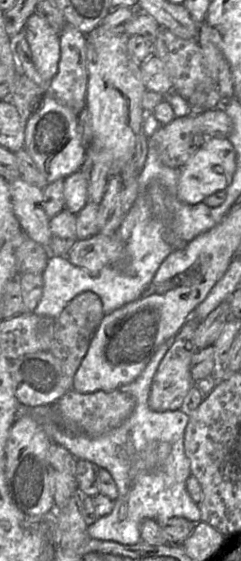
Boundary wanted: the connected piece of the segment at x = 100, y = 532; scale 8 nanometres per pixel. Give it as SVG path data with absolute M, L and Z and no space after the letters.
M173 338L163 343L151 358L141 374L132 382L122 385L118 390L130 394L135 399L132 414L118 427L99 436L89 436L77 430L66 421L51 405L26 407L19 405L17 418L22 415L32 416L42 427L51 444L58 444L66 448L77 460L87 460L98 468L107 470L117 487L117 498L110 514L99 517L96 522L88 526L89 538L113 541L122 545L134 545L141 542L140 527L145 519L155 521L167 520L172 517L182 517L197 524L201 521L201 513L186 489L186 481L191 476L190 462L184 451L184 433L189 421L189 413L183 410L155 412L148 406L151 384L159 363L173 343Z

